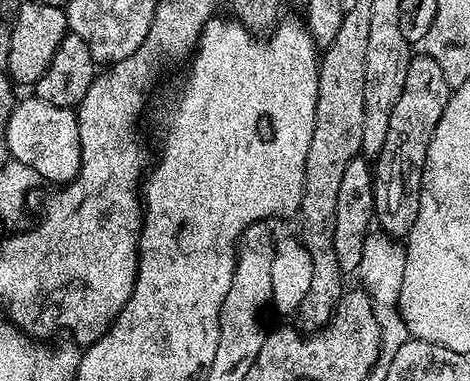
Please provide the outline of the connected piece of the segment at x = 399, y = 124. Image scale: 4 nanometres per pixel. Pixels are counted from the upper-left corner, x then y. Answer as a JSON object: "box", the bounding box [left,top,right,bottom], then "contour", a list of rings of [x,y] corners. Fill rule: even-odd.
{"box":[373,56,452,238],"contour":[[[412,56],[409,71],[405,71],[405,87],[401,87],[401,99],[397,99],[393,115],[389,118],[385,147],[381,147],[379,156],[373,161],[374,220],[378,228],[391,237],[406,238],[413,223],[417,223],[417,211],[423,190],[423,168],[429,143],[452,92],[452,85],[447,82],[441,67],[432,57]]]}

